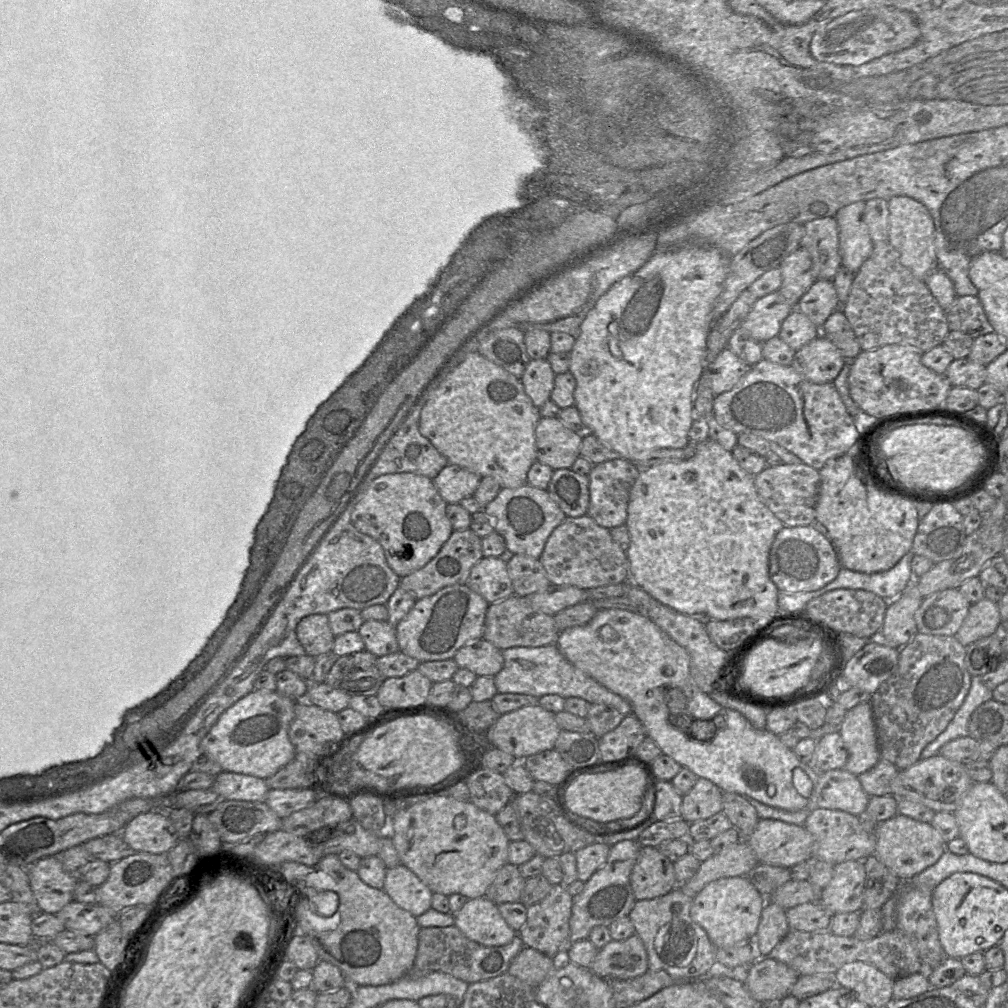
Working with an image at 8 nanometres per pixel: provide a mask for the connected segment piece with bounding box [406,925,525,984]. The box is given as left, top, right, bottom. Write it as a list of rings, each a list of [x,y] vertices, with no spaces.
[[[455,925],[422,927],[418,933],[418,947],[414,964],[406,975],[424,975],[432,971],[442,971],[468,984],[485,981],[507,972],[512,960],[524,946],[518,933],[506,945],[483,946],[468,939]]]

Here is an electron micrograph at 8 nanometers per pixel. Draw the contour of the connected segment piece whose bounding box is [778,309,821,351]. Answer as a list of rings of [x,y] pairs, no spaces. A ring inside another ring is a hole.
[[[794,309],[782,322],[778,336],[793,350],[797,351],[821,333],[805,314]]]

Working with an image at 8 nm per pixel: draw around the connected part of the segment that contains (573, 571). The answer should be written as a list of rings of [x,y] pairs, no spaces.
[[[586,515],[566,517],[550,534],[539,557],[551,584],[590,589],[629,582],[629,561],[611,534]]]

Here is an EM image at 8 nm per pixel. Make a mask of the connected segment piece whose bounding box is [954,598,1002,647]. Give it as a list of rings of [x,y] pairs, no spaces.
[[[983,598],[978,603],[971,604],[966,618],[954,637],[967,647],[981,638],[993,635],[1001,622],[997,602]]]

